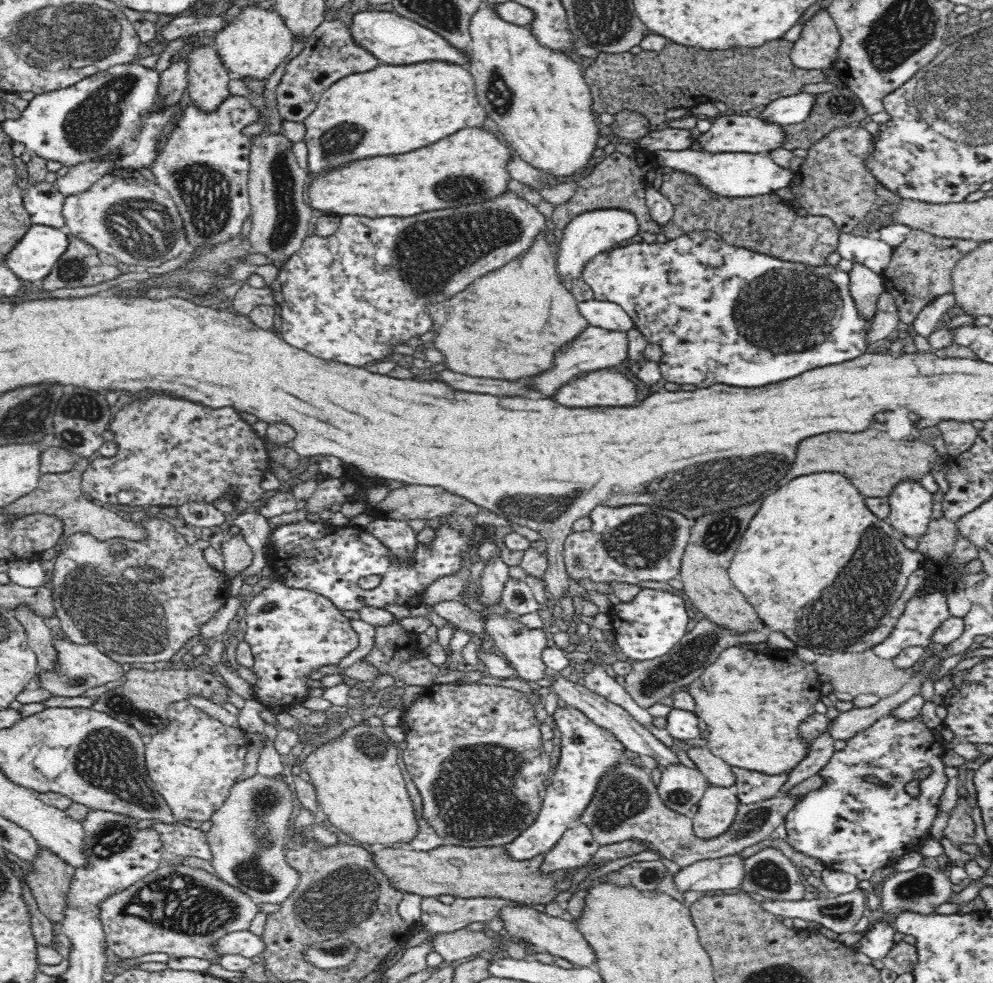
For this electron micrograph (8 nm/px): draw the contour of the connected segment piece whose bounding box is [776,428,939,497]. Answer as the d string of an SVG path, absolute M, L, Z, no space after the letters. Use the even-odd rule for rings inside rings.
M862 430L860 434L854 434L854 448L850 448L850 434L820 434L802 440L796 446L796 460L786 472L786 476L778 482L776 488L782 486L782 482L790 482L804 474L816 474L816 472L836 472L842 477L848 478L850 484L862 494L862 496L888 496L891 488L900 480L917 480L927 472L932 473L932 465L938 458L938 451L929 443L921 441L917 436L901 440L888 438L888 434L878 430Z

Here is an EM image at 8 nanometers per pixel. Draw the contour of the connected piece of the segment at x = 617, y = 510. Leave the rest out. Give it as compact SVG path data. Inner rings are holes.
M633 504L624 506L595 506L588 514L591 525L588 530L570 533L563 548L565 569L572 578L590 578L594 582L618 580L626 583L638 583L641 580L660 580L666 582L675 577L680 568L682 551L687 545L693 519L666 507L652 504Z

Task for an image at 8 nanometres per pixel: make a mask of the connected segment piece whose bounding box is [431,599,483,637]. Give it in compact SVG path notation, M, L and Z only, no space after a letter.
M442 600L431 608L438 616L449 620L459 629L472 633L474 636L482 636L483 624L481 624L481 616L477 612L473 612L460 600Z

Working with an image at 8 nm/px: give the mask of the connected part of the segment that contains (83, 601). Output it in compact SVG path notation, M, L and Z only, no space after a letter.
M147 516L135 522L137 526L141 526L145 530L144 540L130 540L122 537L110 538L104 542L100 542L91 534L72 534L62 539L59 543L59 553L55 556L54 568L49 581L51 589L51 601L54 615L59 620L60 628L66 633L66 638L76 644L90 643L99 648L99 652L111 658L114 662L125 664L125 667L130 665L159 665L161 662L170 662L174 658L180 648L186 644L188 638L200 634L200 629L208 620L212 620L214 613L222 606L229 597L230 581L227 580L223 571L216 571L211 568L199 547L196 544L189 544L183 535L178 533L175 528L174 521L166 521L166 519Z

